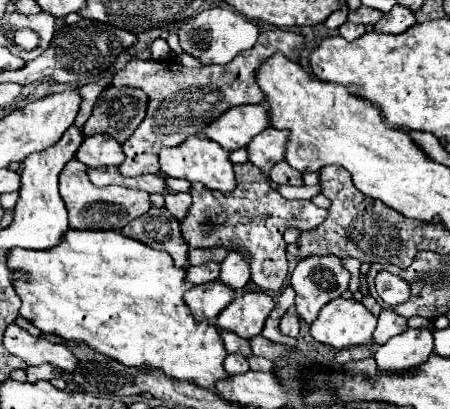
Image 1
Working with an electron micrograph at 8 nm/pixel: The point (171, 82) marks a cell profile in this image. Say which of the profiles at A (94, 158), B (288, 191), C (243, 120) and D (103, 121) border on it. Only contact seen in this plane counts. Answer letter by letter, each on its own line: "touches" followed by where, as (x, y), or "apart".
A: touches (124, 155)
B: apart
C: touches (229, 109)
D: touches (146, 105)

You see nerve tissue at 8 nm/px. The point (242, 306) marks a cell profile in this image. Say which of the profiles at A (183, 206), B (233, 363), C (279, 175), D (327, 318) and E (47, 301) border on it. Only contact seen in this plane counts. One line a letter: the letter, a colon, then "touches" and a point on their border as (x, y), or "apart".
A: apart
B: apart
C: apart
D: apart
E: touches (215, 326)

